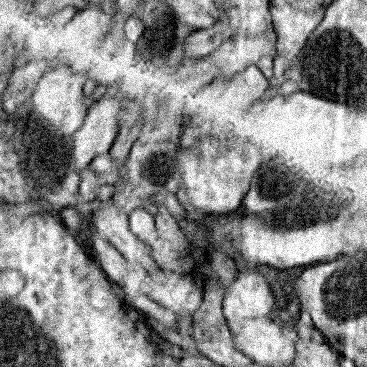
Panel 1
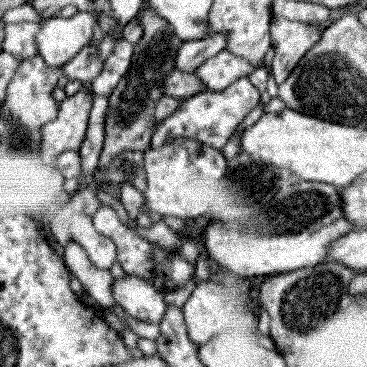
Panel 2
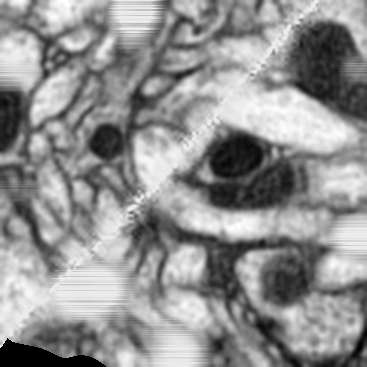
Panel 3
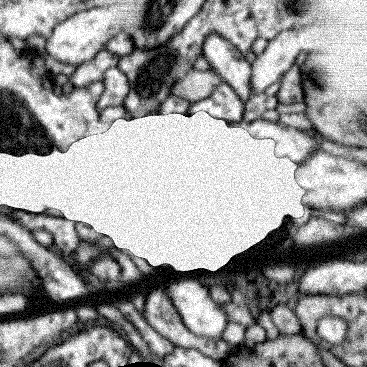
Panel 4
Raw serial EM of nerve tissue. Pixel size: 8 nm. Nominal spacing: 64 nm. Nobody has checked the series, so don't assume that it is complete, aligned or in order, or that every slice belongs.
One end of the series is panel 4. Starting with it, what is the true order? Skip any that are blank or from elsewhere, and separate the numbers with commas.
4, 3, 1, 2

